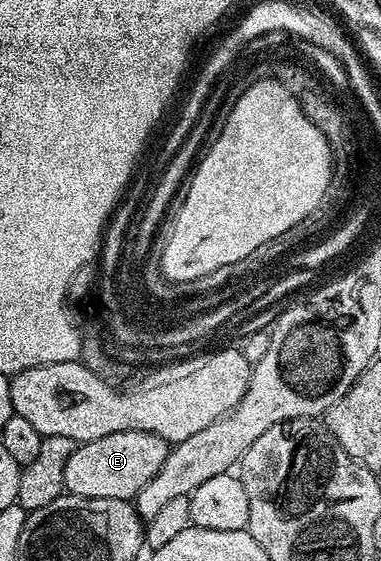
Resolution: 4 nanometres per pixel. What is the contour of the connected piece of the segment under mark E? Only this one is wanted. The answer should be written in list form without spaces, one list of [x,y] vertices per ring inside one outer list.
[[[140,431],[113,432],[112,436],[100,436],[100,440],[75,445],[64,467],[66,490],[85,498],[133,500],[140,488],[144,488],[144,484],[148,484],[148,480],[160,472],[160,464],[164,464],[170,451],[171,447],[160,436]]]

